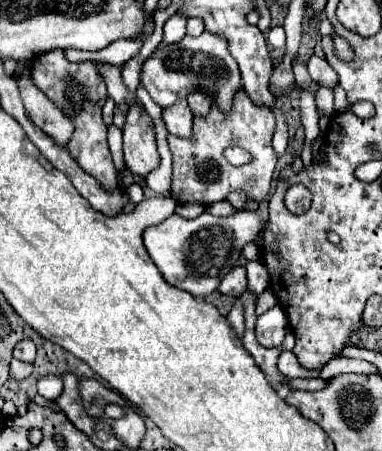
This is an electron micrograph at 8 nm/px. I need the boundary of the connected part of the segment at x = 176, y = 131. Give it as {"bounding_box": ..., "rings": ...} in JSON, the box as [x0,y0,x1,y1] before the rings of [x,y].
{"bounding_box":[163,98,193,138],"rings":[[[185,98],[177,100],[177,102],[175,102],[173,106],[169,106],[169,108],[163,108],[163,120],[165,120],[165,126],[167,126],[169,134],[179,136],[179,138],[191,136],[193,114],[191,114]]]}

